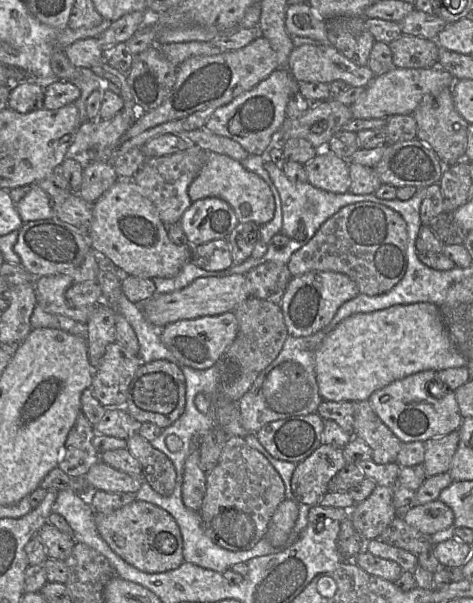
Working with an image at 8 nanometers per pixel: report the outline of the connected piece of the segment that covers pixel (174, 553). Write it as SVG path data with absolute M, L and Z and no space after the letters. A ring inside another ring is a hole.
M135 499L113 511L94 513L97 530L107 545L125 562L147 573L178 568L183 562L183 541L175 519L164 509Z

